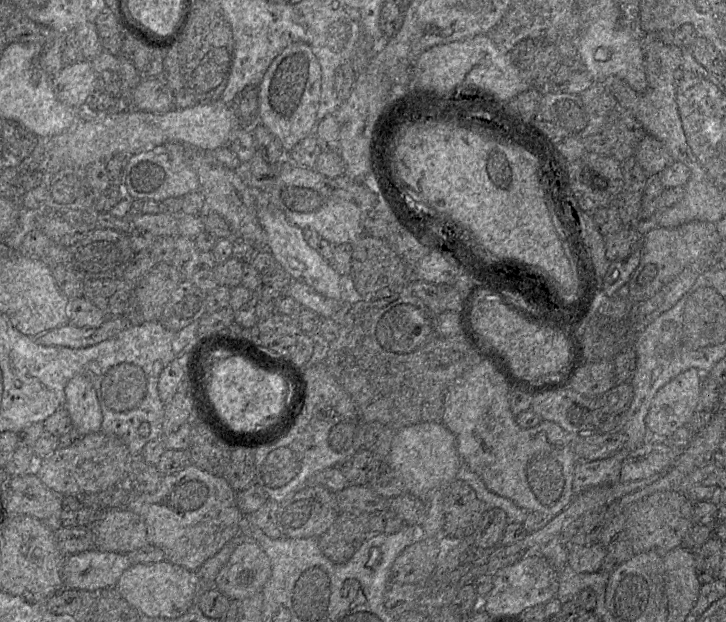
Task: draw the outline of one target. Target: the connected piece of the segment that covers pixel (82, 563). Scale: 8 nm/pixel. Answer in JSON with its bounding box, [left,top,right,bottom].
[63,548,131,593]

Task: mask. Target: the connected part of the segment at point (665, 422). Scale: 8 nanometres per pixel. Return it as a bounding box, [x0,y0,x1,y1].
[645,368,704,438]

